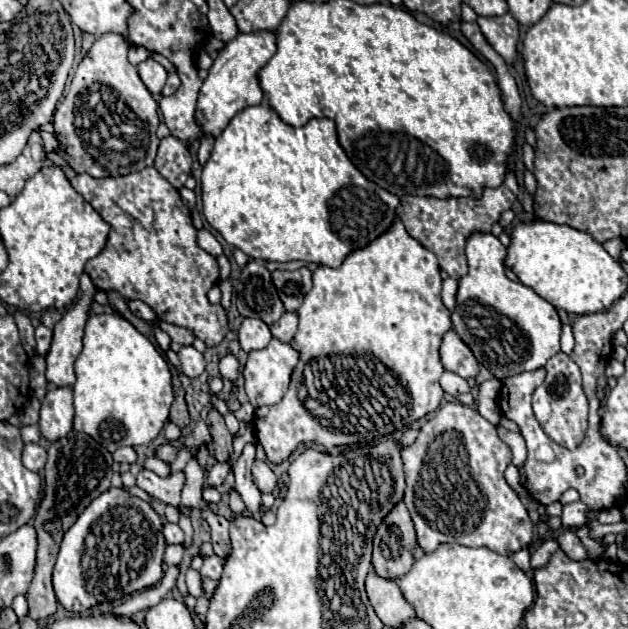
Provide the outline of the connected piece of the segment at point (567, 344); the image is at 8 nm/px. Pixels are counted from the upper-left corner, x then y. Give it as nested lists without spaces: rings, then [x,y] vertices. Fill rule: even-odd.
[[[563,325],[563,327],[561,327],[561,351],[563,351],[563,353],[571,353],[571,351],[573,351],[573,345],[575,345],[575,341],[573,341],[573,331],[571,331],[569,325]]]

